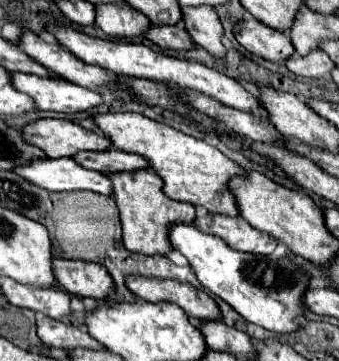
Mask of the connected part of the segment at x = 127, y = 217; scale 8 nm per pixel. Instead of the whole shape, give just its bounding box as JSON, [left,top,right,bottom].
[107,169,195,255]

